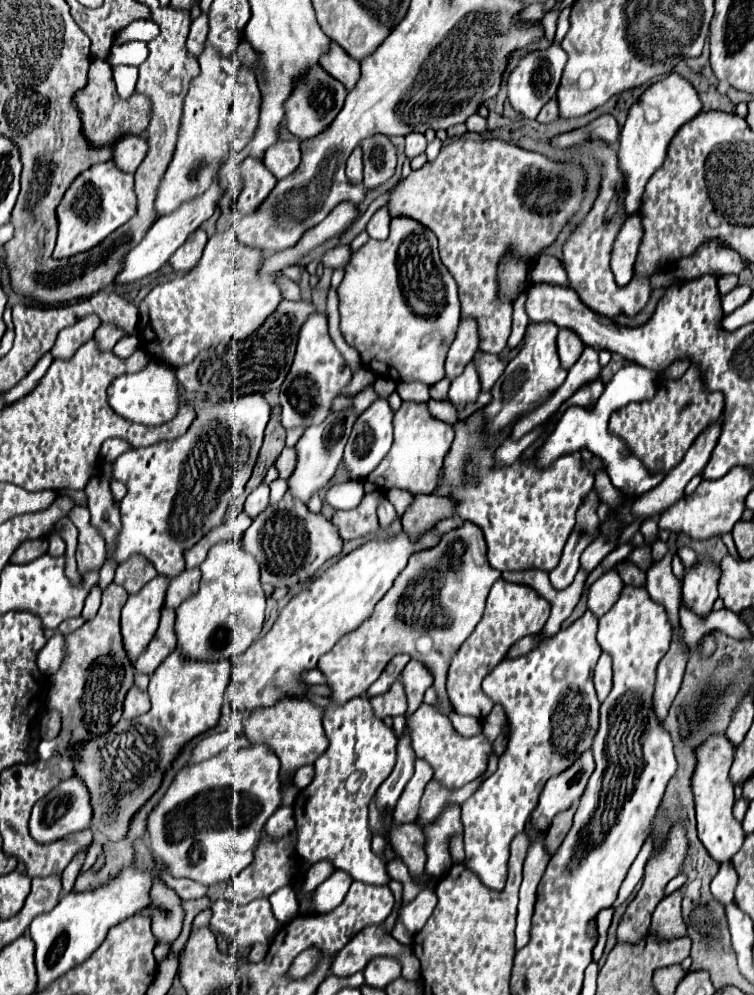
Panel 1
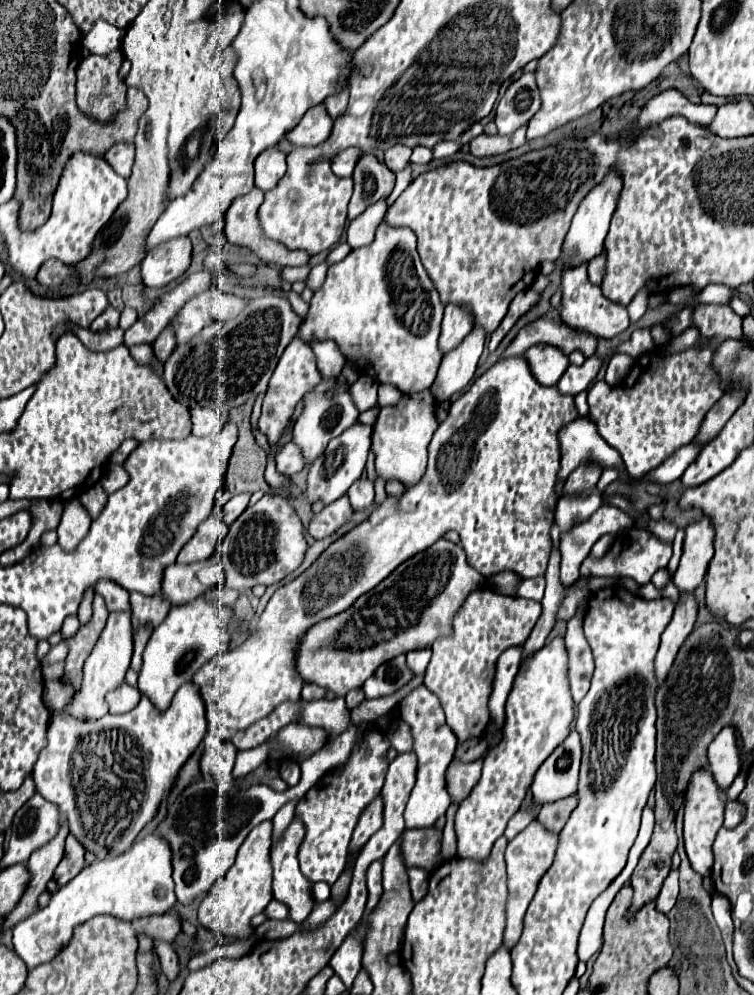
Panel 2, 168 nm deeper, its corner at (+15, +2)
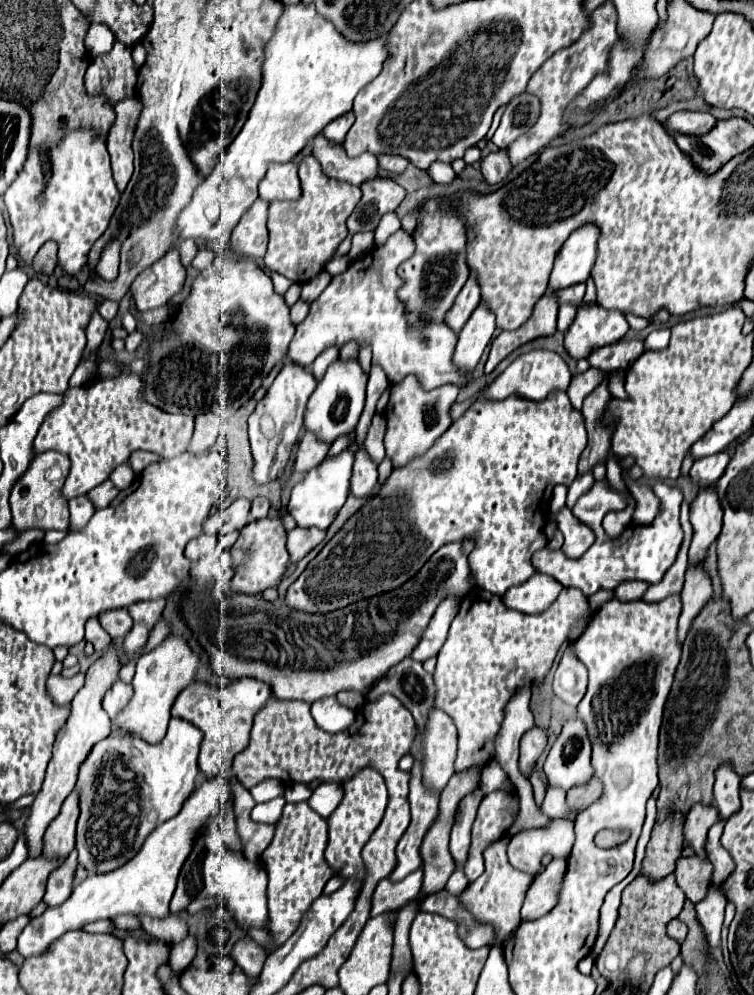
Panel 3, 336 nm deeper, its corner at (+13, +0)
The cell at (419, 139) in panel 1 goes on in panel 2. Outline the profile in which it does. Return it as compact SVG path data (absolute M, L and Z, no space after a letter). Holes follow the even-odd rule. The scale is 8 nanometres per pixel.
M393 146L385 150L385 164L389 170L399 172L409 164L409 156L411 156L411 150L407 146Z

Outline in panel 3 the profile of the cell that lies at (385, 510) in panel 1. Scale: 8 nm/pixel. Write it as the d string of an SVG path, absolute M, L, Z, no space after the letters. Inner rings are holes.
M363 450L357 452L353 478L351 478L351 494L359 498L369 498L377 484L377 464Z

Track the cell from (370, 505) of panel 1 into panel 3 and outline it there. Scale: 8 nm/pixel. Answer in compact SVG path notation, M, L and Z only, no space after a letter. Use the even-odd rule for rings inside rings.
M293 528L287 536L287 550L291 554L291 562L301 560L309 550L313 550L323 538L327 530L321 528Z

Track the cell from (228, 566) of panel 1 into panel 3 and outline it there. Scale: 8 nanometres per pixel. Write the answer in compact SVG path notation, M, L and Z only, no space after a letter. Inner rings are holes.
M169 634L159 646L141 654L137 660L135 678L131 682L135 694L127 704L127 708L117 716L115 730L125 730L131 736L141 736L151 744L161 742L167 732L173 702L177 694L193 682L199 664L201 664L201 656L195 654L187 644L187 640L179 634Z

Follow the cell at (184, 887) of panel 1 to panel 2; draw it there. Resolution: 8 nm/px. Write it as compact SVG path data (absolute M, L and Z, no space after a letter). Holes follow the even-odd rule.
M147 834L131 850L111 860L95 860L85 866L67 886L59 888L49 904L13 928L13 946L17 956L33 970L55 958L73 936L73 928L93 916L111 914L119 920L137 920L143 916L165 914L175 904L171 880L171 846L159 834Z

